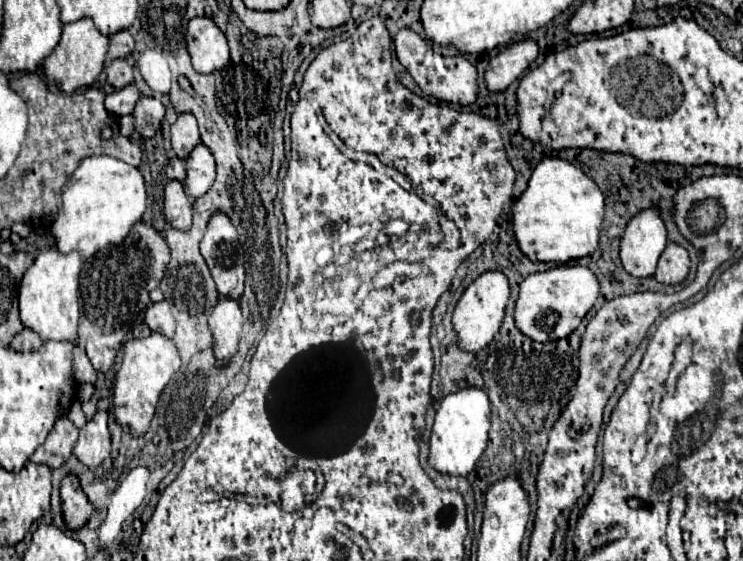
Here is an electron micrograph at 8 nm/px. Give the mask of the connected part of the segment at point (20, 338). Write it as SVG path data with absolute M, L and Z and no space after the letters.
M24 329L10 343L10 347L14 351L36 351L36 349L40 349L40 345L42 345L42 341L40 341L40 337L32 329Z

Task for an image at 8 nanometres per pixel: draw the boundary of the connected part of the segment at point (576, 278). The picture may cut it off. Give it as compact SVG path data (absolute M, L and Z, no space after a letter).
M562 265L544 273L528 275L520 283L514 321L516 327L532 341L556 341L568 337L594 307L600 293L596 275L582 265Z

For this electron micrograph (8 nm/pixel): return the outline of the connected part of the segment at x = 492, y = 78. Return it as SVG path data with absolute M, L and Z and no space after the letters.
M518 41L500 51L490 59L484 81L490 91L504 91L512 81L516 81L528 65L538 57L538 45L534 41Z

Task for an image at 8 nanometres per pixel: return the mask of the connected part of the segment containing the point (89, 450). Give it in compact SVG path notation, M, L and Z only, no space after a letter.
M96 411L96 415L80 429L80 437L72 453L88 467L98 467L110 455L110 431L106 411Z

